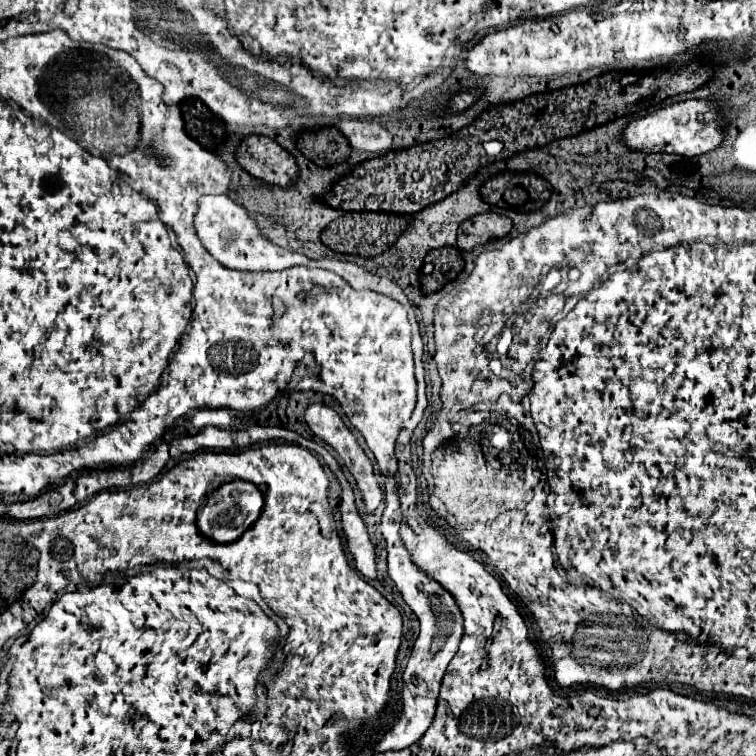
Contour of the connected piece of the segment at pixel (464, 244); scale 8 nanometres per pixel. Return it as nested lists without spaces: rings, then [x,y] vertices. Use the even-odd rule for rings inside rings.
[[[496,212],[476,214],[464,220],[458,228],[458,248],[472,250],[478,244],[486,244],[494,238],[504,238],[512,230],[512,220]]]

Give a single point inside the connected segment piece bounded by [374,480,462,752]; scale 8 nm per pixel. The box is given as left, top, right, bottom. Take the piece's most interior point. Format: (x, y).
(440, 620)

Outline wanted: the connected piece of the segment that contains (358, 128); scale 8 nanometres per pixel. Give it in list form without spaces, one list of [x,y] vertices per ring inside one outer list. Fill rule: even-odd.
[[[340,120],[338,128],[348,138],[352,150],[364,150],[374,156],[384,156],[392,150],[392,134],[378,122]]]

